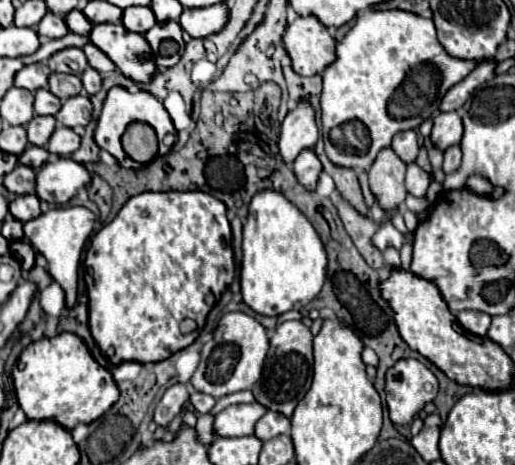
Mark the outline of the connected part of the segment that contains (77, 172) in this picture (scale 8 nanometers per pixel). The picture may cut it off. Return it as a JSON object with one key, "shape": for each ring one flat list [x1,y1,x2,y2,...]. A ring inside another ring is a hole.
{"shape":[[60,157,44,163,44,167,36,173,36,193,40,201,50,205,68,203,78,189,88,187,92,181,88,169,74,159]]}

